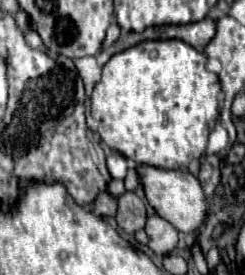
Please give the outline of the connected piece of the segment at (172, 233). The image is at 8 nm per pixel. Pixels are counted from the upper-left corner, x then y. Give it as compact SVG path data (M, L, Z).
M159 215L147 217L145 233L149 237L149 247L157 255L167 255L177 245L177 229Z

